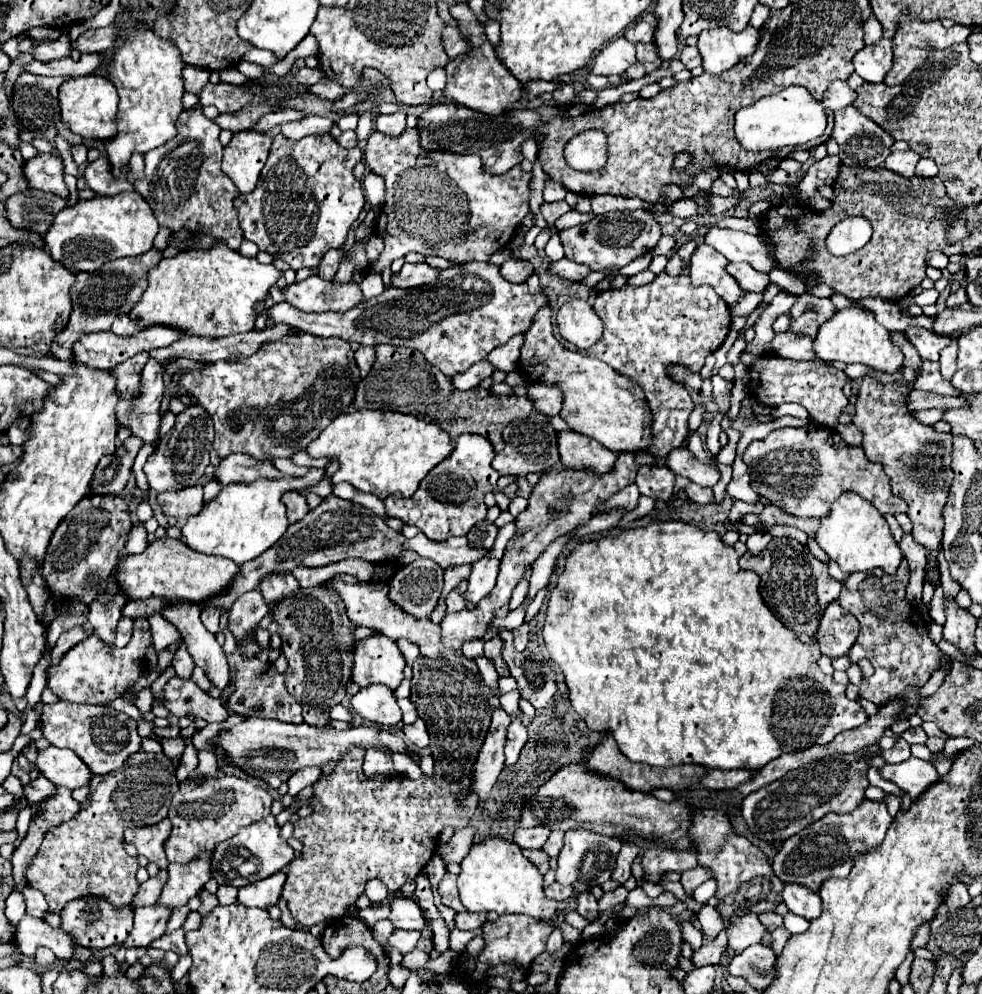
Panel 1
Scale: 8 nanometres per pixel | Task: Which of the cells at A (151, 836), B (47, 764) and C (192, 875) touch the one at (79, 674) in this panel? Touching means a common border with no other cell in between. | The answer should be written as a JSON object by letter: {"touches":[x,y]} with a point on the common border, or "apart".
{"A":"apart","B":"apart","C":"apart"}

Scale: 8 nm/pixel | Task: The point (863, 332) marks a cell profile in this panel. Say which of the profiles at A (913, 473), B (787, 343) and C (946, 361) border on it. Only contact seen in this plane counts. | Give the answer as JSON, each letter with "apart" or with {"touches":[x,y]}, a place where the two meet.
{"A":{"touches":[896,346]},"B":{"touches":[814,350]},"C":"apart"}

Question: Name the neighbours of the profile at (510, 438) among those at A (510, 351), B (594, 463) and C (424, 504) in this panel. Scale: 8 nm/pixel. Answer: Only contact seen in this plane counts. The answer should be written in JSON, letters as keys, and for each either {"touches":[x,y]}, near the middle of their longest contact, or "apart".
{"A":"apart","B":{"touches":[558,449]},"C":{"touches":[493,466]}}

